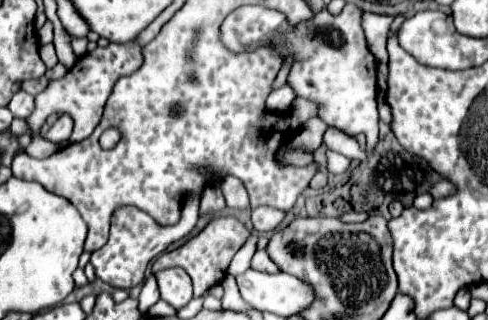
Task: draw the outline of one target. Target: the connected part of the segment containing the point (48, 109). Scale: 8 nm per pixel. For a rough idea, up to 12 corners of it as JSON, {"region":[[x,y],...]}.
{"region":[[137,39],[79,57],[35,97],[29,127],[51,113],[75,121],[71,141],[93,133],[117,79],[143,63]]}

